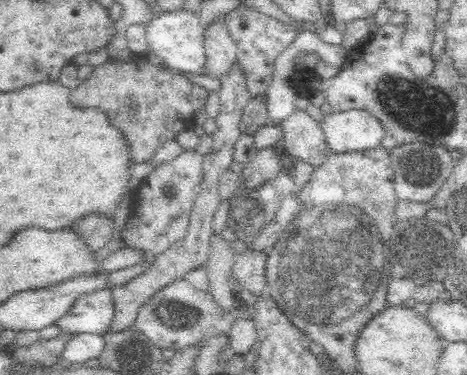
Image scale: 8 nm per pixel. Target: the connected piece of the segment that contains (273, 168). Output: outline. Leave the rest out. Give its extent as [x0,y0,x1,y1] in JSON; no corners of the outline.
[242,147,282,191]

